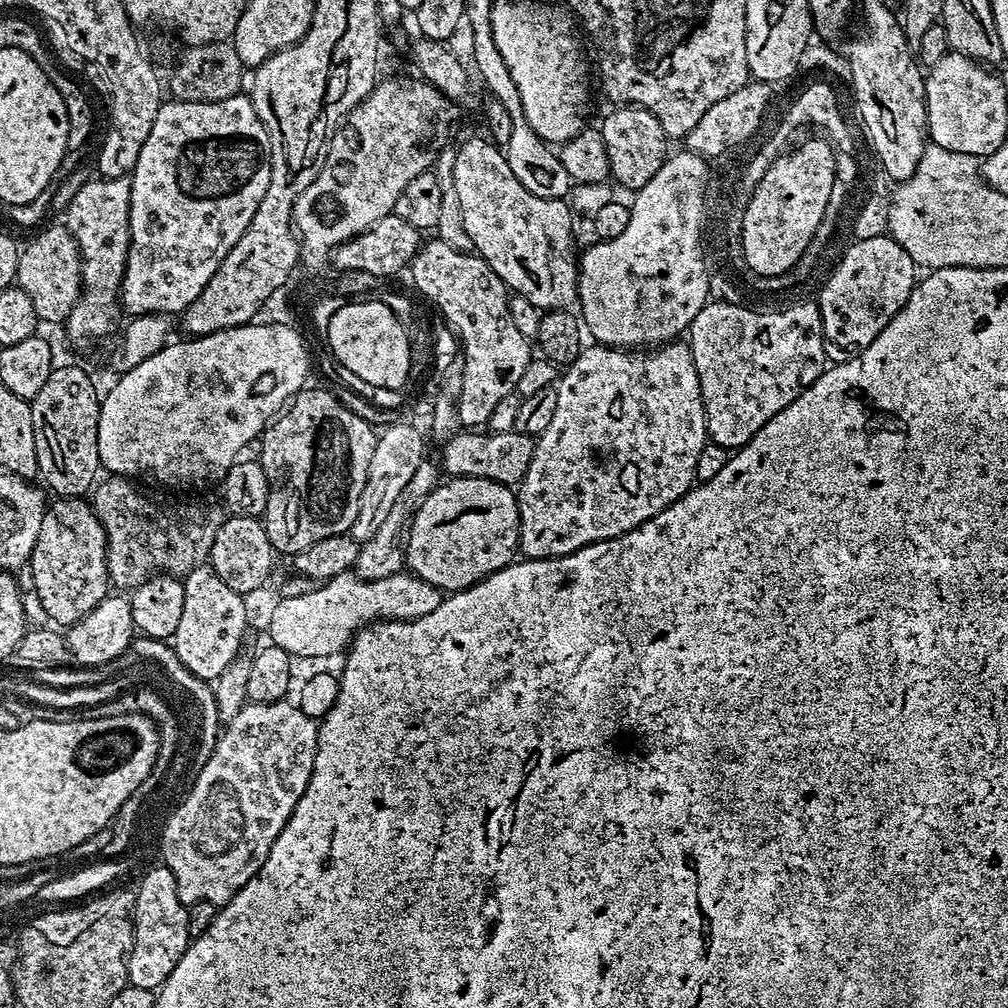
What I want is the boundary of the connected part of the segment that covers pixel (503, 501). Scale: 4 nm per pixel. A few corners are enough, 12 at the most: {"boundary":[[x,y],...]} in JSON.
{"boundary":[[448,478],[406,533],[413,576],[461,592],[513,563],[509,485]]}

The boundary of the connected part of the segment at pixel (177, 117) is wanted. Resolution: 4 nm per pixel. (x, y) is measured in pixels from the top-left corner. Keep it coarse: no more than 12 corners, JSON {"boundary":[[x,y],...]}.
{"boundary":[[248,94],[161,103],[130,179],[129,317],[183,314],[270,186]]}

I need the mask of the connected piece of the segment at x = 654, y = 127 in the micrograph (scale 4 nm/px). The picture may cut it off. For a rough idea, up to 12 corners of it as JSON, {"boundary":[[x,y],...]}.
{"boundary":[[624,104],[599,130],[611,179],[646,186],[670,155],[650,110]]}

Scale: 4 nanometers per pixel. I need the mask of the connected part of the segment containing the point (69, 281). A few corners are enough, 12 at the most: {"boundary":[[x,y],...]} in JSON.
{"boundary":[[63,223],[16,257],[15,283],[37,321],[63,325],[82,287]]}

